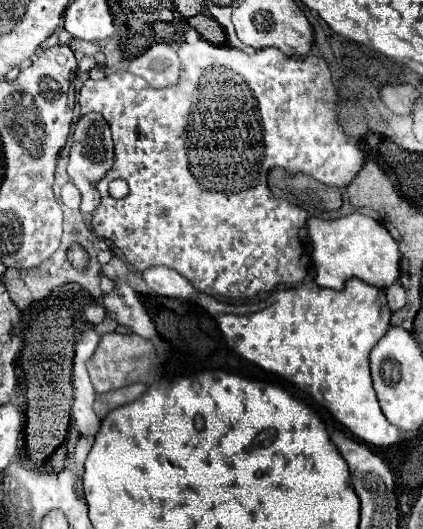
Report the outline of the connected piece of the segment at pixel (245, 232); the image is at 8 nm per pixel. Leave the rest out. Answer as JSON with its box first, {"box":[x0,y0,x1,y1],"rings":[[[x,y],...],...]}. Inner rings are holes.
{"box":[78,30,364,298],"rings":[[[188,30],[184,38],[180,38],[178,46],[178,56],[182,60],[182,72],[180,72],[180,80],[176,86],[168,86],[174,90],[164,90],[164,94],[160,94],[160,90],[150,88],[142,78],[130,74],[130,72],[112,72],[108,76],[104,76],[102,80],[86,80],[80,96],[78,96],[78,104],[80,104],[80,116],[90,114],[90,112],[98,112],[104,116],[104,120],[108,122],[110,130],[112,130],[112,140],[114,140],[114,168],[108,172],[108,176],[104,176],[98,182],[98,192],[100,192],[100,206],[92,212],[92,226],[94,232],[100,238],[110,240],[116,248],[120,248],[126,256],[126,260],[138,270],[144,272],[148,268],[154,266],[168,266],[176,272],[180,272],[182,276],[186,276],[200,292],[210,294],[210,296],[226,296],[226,298],[252,298],[260,292],[270,292],[277,284],[297,284],[306,276],[308,272],[308,264],[310,264],[310,256],[312,256],[312,242],[308,238],[308,230],[306,230],[306,220],[308,213],[301,207],[289,203],[282,198],[270,196],[270,188],[268,188],[268,172],[276,166],[284,166],[284,169],[293,174],[304,173],[314,177],[316,180],[326,184],[344,188],[348,186],[354,176],[360,172],[362,164],[364,164],[364,152],[360,148],[360,144],[352,144],[350,138],[346,134],[340,132],[338,126],[338,116],[336,116],[336,108],[334,108],[334,100],[336,100],[336,92],[330,80],[330,70],[328,64],[324,62],[322,56],[306,56],[306,58],[288,58],[282,52],[278,52],[276,48],[266,48],[266,50],[258,50],[254,54],[246,54],[238,48],[230,48],[230,46],[214,46],[208,40],[204,40],[196,30]],[[116,178],[122,178],[128,182],[128,196],[116,200],[110,196],[108,192],[108,184]]]}

